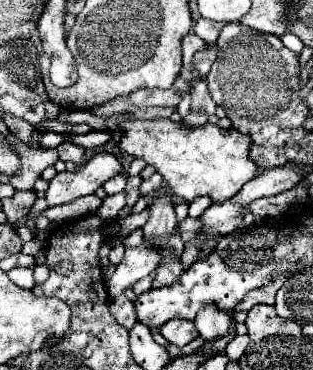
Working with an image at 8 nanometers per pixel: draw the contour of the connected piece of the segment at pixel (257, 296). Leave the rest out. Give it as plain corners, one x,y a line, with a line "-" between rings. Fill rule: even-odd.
280,276
280,278
274,278
272,282
268,282
266,286
254,290
254,292
248,292
246,298
234,308
234,312
238,310
250,310
252,306
256,304
274,304
274,298
276,298
276,290
286,282
286,276

